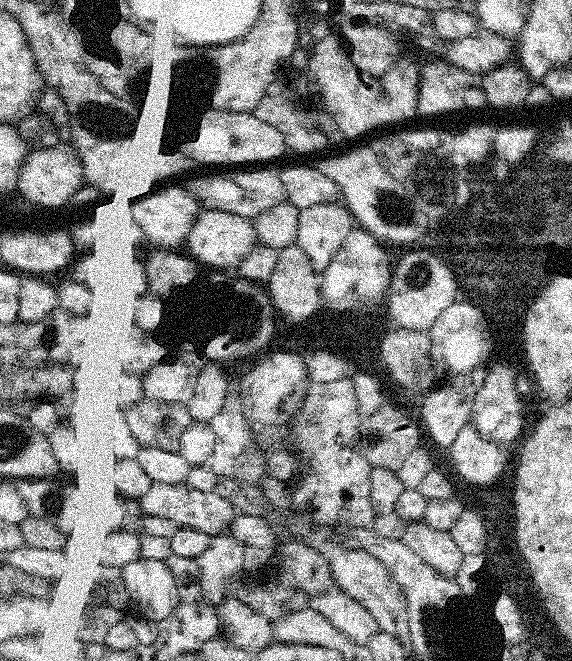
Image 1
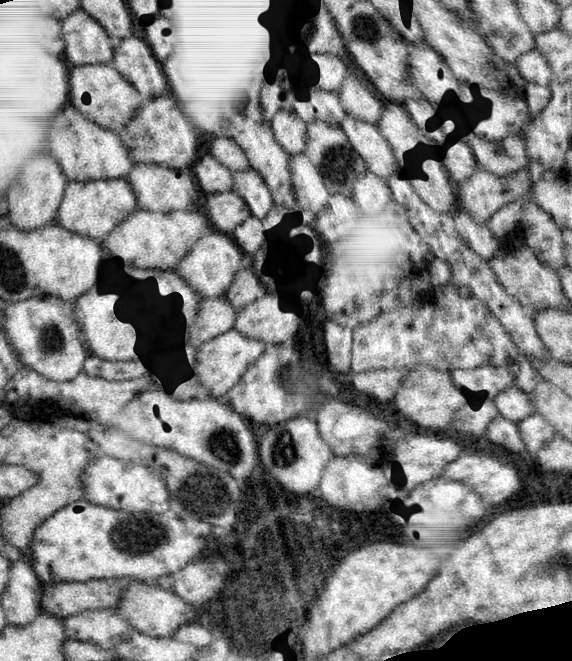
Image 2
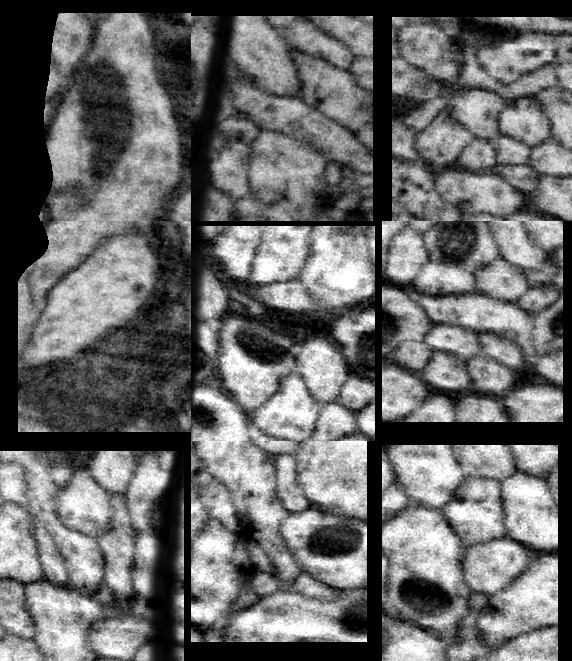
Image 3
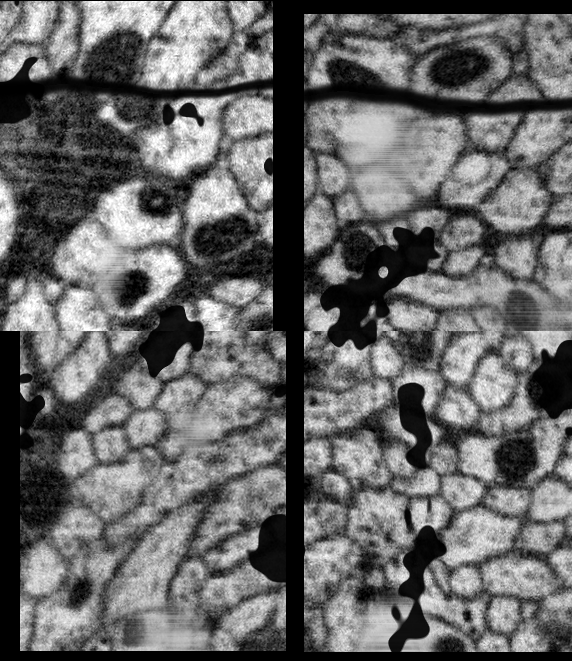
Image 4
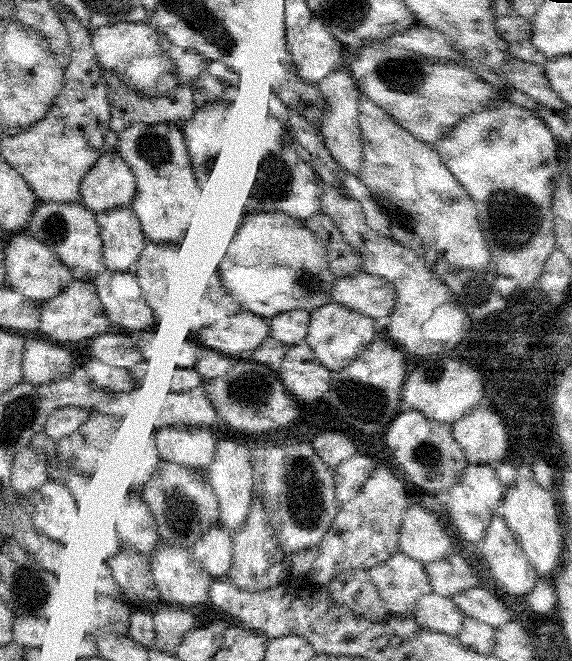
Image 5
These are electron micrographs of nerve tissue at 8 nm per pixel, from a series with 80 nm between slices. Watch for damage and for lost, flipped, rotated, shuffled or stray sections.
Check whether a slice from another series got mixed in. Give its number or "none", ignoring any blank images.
none

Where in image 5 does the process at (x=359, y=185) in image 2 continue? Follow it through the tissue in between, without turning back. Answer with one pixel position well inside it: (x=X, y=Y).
(x=214, y=552)

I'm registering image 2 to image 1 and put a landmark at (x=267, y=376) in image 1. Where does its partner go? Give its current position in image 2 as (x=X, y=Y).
(x=338, y=281)

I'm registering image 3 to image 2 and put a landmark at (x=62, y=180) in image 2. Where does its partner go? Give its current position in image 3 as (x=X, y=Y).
(x=514, y=542)

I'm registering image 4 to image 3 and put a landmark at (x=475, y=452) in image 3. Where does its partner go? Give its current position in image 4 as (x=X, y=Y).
(x=475, y=174)

